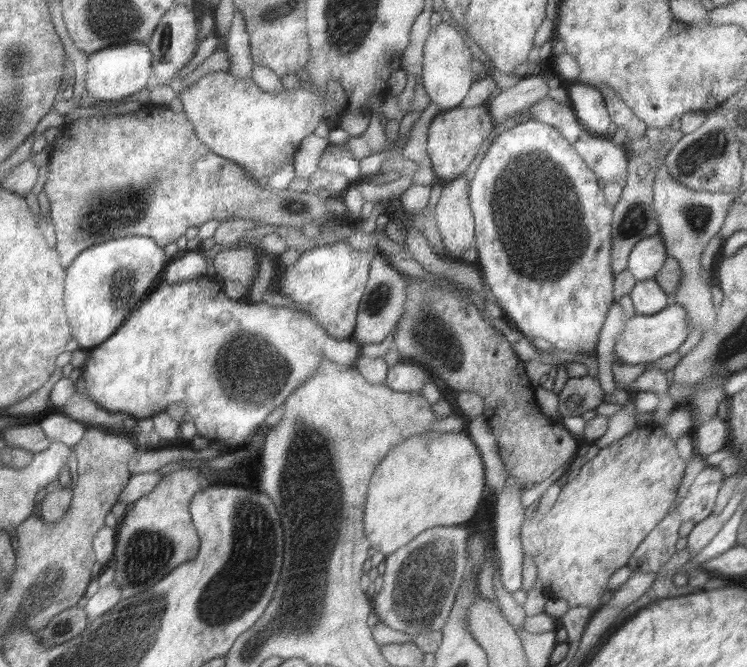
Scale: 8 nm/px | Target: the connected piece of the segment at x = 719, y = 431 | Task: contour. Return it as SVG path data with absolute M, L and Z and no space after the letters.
M718 416L709 419L691 435L695 453L704 458L728 448L728 436L731 438L729 425Z

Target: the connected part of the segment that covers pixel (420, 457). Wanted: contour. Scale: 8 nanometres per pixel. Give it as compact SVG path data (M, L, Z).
M464 431L406 438L378 466L371 484L365 522L374 550L388 556L426 530L472 520L487 486L484 469L481 453Z

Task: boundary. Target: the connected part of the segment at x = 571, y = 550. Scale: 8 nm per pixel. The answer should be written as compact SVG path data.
M649 425L644 428L636 428L626 437L622 437L620 440L616 440L609 446L606 446L606 448L600 449L600 452L598 452L598 455L593 460L586 462L586 464L580 468L579 474L571 482L566 483L557 501L550 508L550 511L542 516L537 513L534 518L527 516L521 527L520 537L522 546L525 554L533 558L537 566L537 576L540 578L540 582L542 582L550 598L564 598L572 608L574 608L574 606L588 606L588 608L592 608L593 612L597 610L600 606L602 595L604 592L607 592L606 584L608 584L608 578L620 567L626 566L626 562L630 560L630 556L632 556L634 550L638 548L638 544L640 544L640 542L652 532L652 528L656 528L670 512L670 506L672 506L672 502L677 498L680 483L682 483L685 474L685 468L686 464L679 456L676 441L672 440L672 438L668 438L662 427Z

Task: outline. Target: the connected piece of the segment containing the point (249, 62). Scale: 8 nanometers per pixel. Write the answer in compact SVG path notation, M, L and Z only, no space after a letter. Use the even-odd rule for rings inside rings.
M236 11L227 43L230 59L232 59L230 72L236 77L254 78L256 63L253 56L252 36L248 31L248 19L242 11Z

